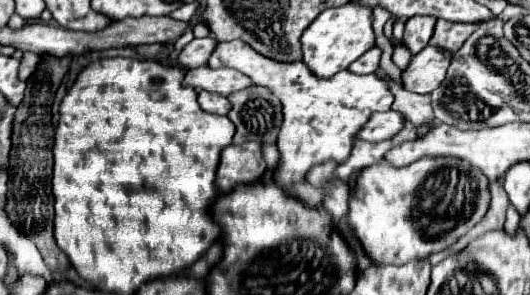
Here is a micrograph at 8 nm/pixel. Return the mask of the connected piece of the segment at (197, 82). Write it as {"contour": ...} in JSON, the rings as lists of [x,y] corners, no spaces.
{"contour":[[[200,66],[200,68],[192,68],[186,72],[184,84],[190,84],[194,88],[202,88],[208,92],[216,92],[222,96],[230,96],[238,90],[250,88],[254,86],[254,82],[244,76],[242,72],[236,72],[232,68],[208,68],[208,66]]]}

